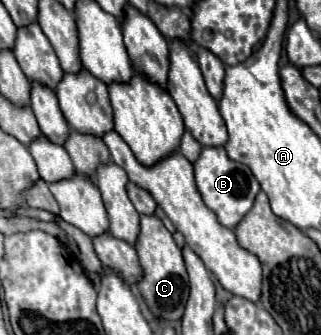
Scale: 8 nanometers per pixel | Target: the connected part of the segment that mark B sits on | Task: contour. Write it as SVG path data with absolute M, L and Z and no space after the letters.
M203 146L193 168L195 168L195 186L197 186L205 206L217 214L217 218L223 226L235 228L239 224L239 220L251 210L253 200L255 200L257 192L261 190L253 172L245 164L229 160L223 146Z

